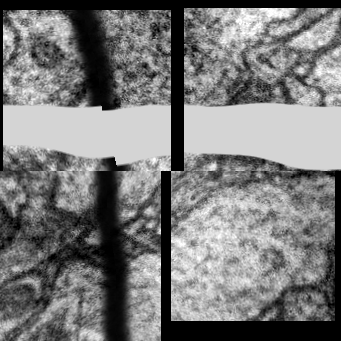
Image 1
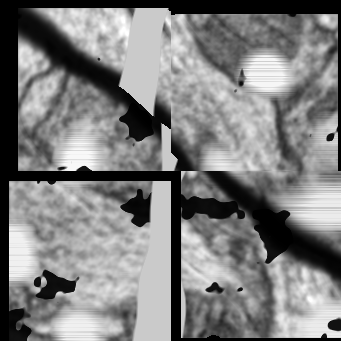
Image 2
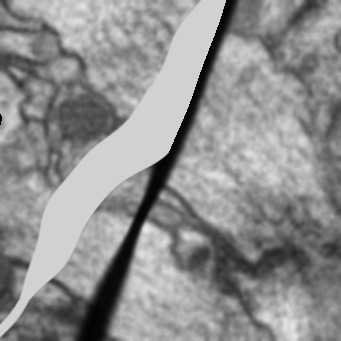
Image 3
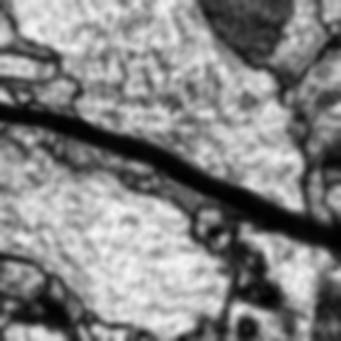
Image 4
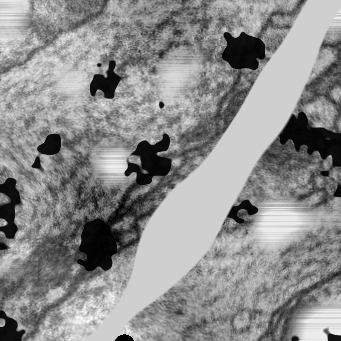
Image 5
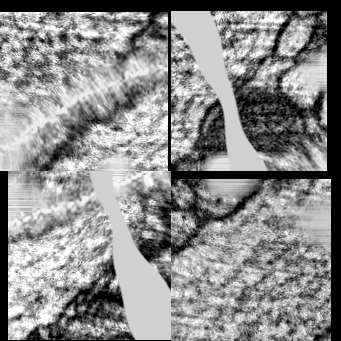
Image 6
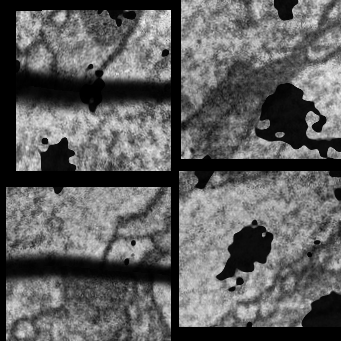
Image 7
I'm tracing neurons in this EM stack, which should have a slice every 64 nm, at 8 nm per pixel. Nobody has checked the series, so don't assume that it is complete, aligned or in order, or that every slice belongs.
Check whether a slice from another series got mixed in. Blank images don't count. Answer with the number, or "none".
none

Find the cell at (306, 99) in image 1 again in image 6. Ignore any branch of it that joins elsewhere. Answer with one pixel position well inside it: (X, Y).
(301, 83)

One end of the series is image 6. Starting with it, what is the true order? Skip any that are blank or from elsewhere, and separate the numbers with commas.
6, 7, 5, 3, 4, 1, 2

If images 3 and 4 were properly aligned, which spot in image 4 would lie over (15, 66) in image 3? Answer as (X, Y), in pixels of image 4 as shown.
(16, 87)

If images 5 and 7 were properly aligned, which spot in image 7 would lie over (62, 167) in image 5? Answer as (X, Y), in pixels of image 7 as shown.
(101, 160)

